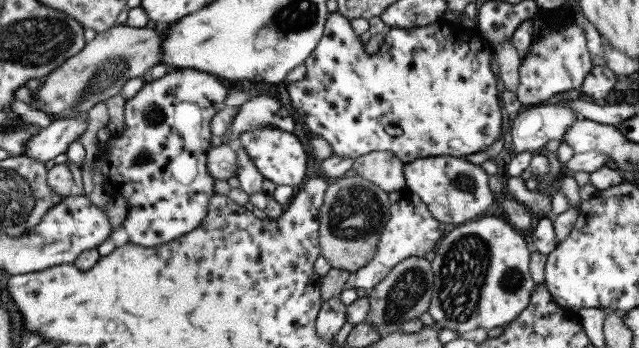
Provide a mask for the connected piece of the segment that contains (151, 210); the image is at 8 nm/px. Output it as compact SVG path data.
M174 69L163 77L144 84L144 87L125 101L124 130L109 137L110 145L98 149L94 161L101 162L104 175L103 190L109 196L118 194L128 203L128 214L123 222L124 229L135 245L162 246L200 227L208 215L208 203L214 195L214 179L208 172L206 149L212 147L210 129L214 117L226 102L228 91L220 83L222 79L196 69Z

